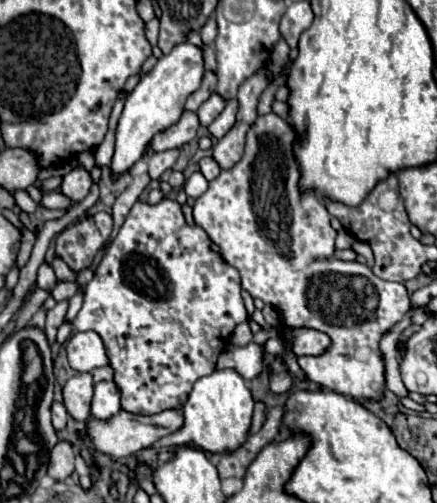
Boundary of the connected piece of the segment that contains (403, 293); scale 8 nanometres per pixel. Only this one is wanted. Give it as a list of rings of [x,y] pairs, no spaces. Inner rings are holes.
[[[268,113],[268,115],[262,115],[256,119],[256,123],[250,127],[248,135],[246,135],[246,151],[242,155],[242,159],[228,171],[222,171],[214,181],[210,181],[210,187],[208,191],[196,199],[196,205],[194,205],[194,221],[196,225],[200,225],[208,235],[210,239],[220,247],[220,253],[222,257],[226,259],[226,263],[230,263],[232,267],[236,267],[240,271],[240,277],[242,277],[242,289],[248,291],[254,299],[262,299],[264,303],[270,303],[274,307],[280,309],[282,313],[282,319],[288,327],[312,327],[312,329],[318,329],[318,331],[324,331],[330,335],[332,339],[332,347],[320,355],[320,357],[300,357],[298,359],[298,365],[304,369],[304,373],[308,375],[310,381],[314,383],[320,383],[324,389],[328,391],[334,391],[334,393],[340,393],[344,397],[350,397],[354,401],[380,401],[384,397],[384,389],[386,389],[386,367],[384,367],[384,353],[380,349],[380,341],[384,337],[384,333],[388,333],[398,321],[402,321],[402,317],[408,313],[410,309],[410,299],[408,299],[408,291],[402,283],[392,283],[392,281],[384,281],[384,279],[378,279],[370,267],[362,265],[362,263],[346,263],[346,261],[336,261],[332,259],[332,253],[334,253],[334,239],[336,239],[337,232],[332,229],[330,225],[330,217],[328,217],[328,211],[326,211],[326,205],[320,203],[320,199],[314,197],[314,193],[300,193],[298,191],[298,177],[300,177],[300,171],[298,171],[298,165],[296,165],[296,159],[294,159],[294,153],[292,153],[292,143],[296,139],[296,133],[292,131],[290,123],[286,119],[280,119],[278,115],[274,113]]]

